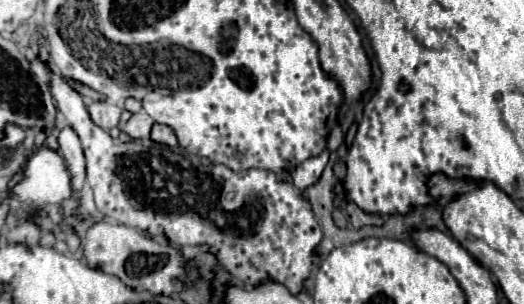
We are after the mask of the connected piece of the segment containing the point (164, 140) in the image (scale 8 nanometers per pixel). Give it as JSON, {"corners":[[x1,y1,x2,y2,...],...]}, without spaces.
{"corners":[[154,125,152,127,152,141,162,145,176,145,176,135,168,125]]}

